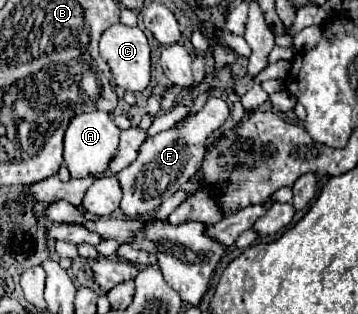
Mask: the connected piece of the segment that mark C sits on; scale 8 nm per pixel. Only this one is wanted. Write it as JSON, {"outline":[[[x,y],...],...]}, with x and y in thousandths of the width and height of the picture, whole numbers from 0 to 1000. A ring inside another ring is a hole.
{"outline":[[[346,76],[307,83],[279,121],[279,178],[302,197],[313,242],[324,255],[324,274],[363,287],[363,293],[408,287],[408,274],[419,261],[419,229],[425,229],[419,146],[413,146],[402,102],[385,83],[374,83],[374,89],[346,83]]]}

